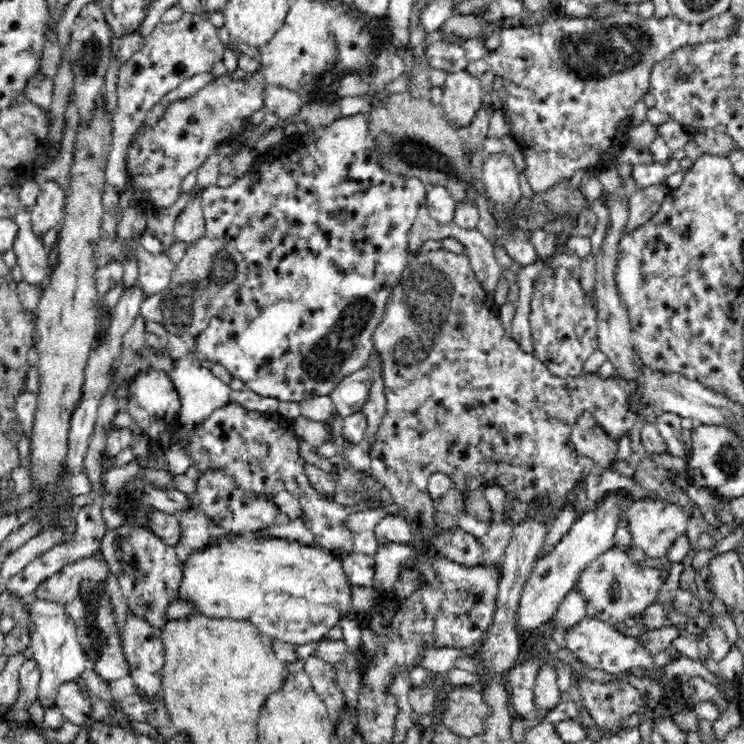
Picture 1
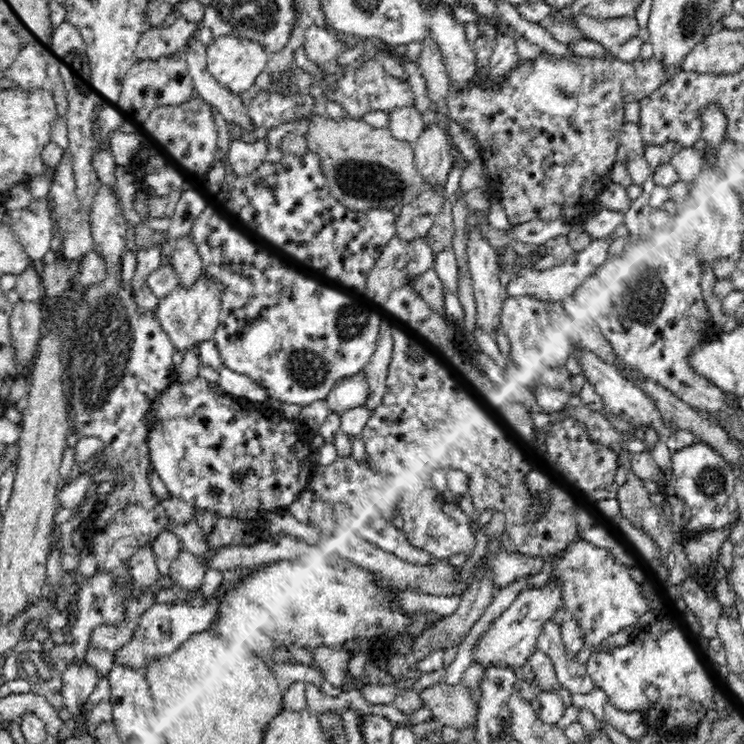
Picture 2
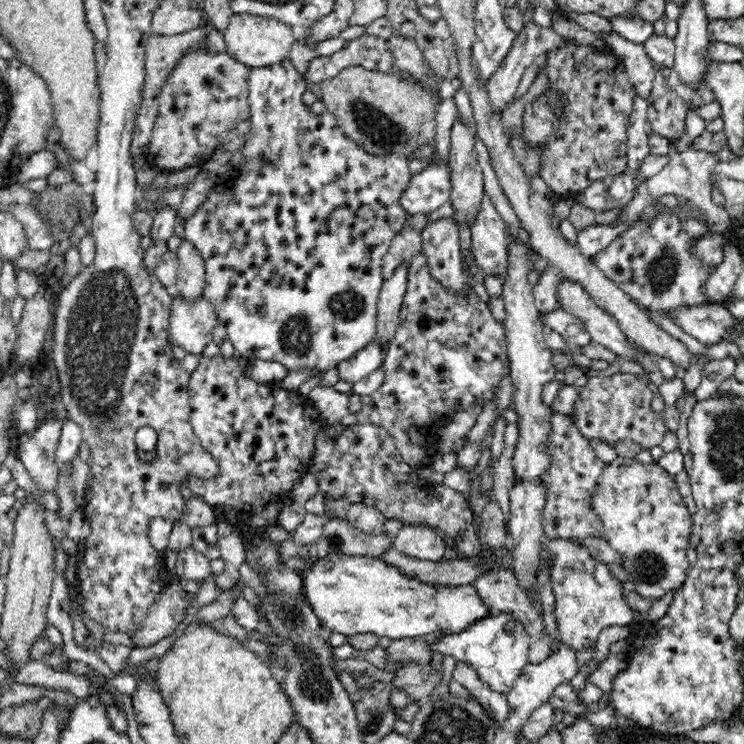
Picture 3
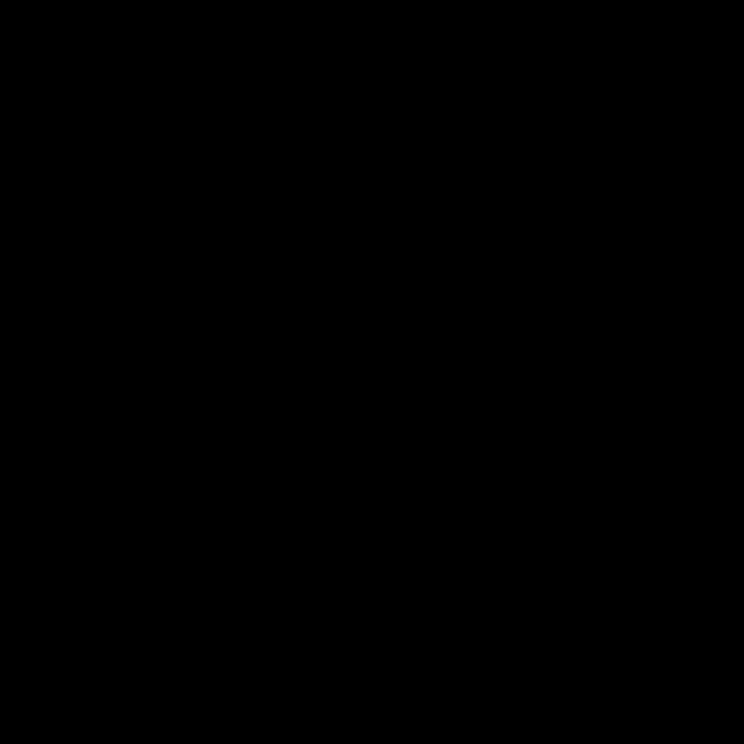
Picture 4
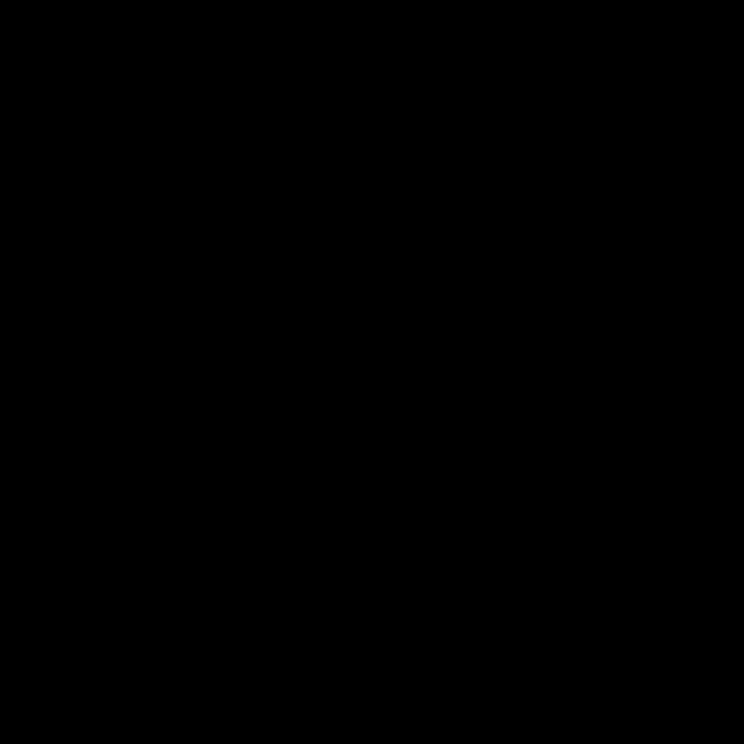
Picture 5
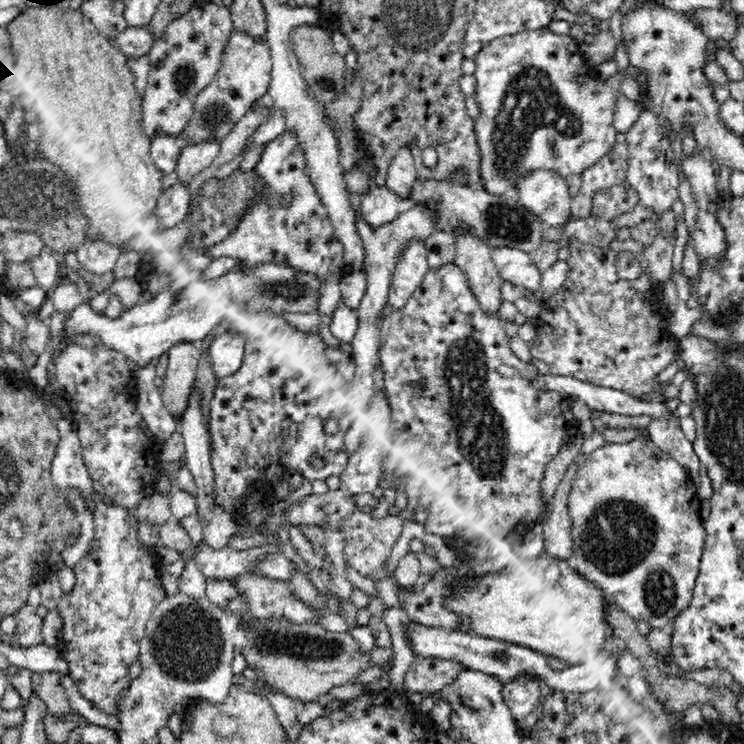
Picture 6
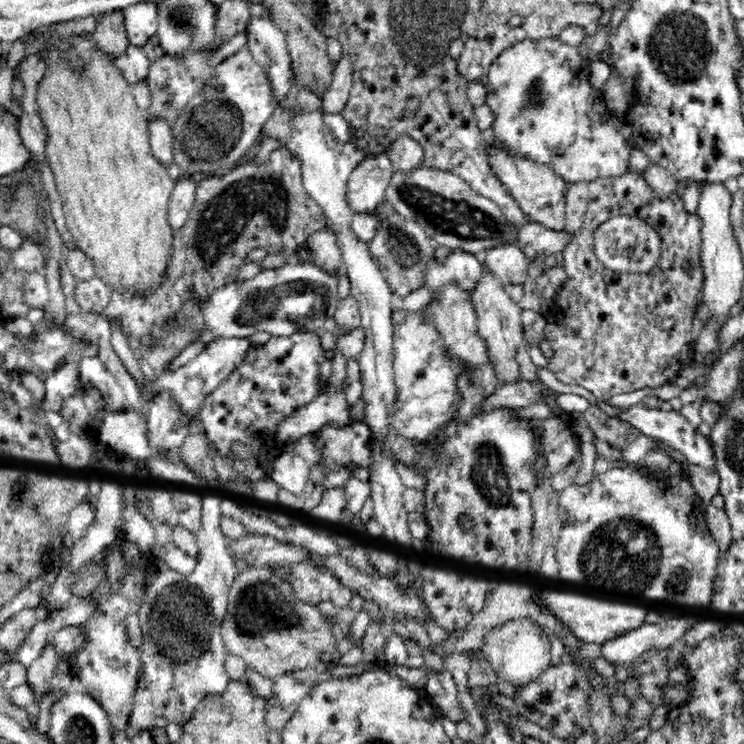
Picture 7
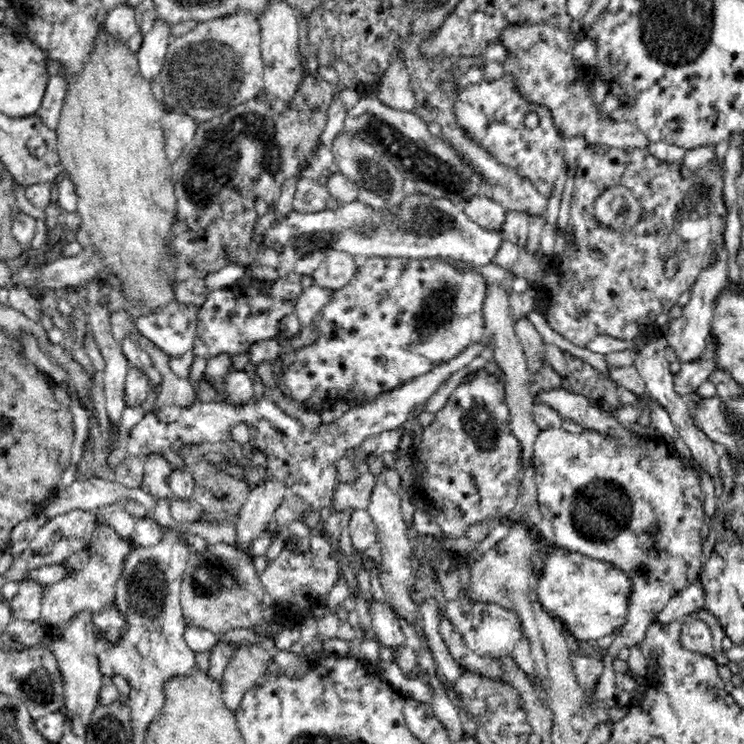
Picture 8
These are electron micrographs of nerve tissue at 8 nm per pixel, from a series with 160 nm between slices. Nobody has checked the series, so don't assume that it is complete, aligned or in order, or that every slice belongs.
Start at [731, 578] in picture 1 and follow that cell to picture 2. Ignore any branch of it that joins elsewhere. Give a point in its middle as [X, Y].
[739, 657]

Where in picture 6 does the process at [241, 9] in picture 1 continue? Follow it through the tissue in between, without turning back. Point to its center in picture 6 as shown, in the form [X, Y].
[243, 78]

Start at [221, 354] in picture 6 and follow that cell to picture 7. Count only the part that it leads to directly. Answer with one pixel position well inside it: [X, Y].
[196, 380]

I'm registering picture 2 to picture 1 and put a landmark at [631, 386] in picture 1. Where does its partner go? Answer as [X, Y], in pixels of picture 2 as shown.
[610, 417]

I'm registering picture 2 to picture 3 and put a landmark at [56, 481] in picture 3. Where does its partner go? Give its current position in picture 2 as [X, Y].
[46, 498]

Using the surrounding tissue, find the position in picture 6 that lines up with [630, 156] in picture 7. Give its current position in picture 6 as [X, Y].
[626, 146]

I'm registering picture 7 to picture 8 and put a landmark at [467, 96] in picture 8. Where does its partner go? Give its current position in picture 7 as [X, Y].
[472, 134]

